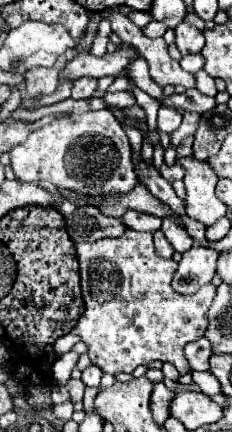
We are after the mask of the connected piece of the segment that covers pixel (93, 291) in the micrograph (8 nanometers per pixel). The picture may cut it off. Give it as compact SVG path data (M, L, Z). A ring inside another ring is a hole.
M128 229L118 239L100 239L94 243L78 243L78 265L80 265L80 285L84 297L84 313L72 329L82 337L88 345L88 357L94 365L98 365L104 373L116 375L118 371L132 373L138 365L148 365L150 361L168 361L182 375L190 373L190 365L184 357L184 345L200 339L208 327L208 319L204 317L208 307L212 305L216 287L212 283L202 285L194 295L180 295L170 287L172 275L176 271L174 259L164 259L156 253L152 243L152 233L140 233Z

